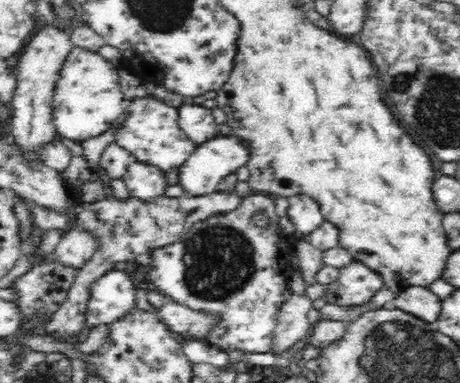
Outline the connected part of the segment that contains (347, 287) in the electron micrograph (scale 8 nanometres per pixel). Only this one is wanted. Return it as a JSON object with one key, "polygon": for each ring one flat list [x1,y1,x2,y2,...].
{"polygon":[[354,260,340,269,339,278,326,286,325,295,331,305,363,305,383,284,383,277,377,270]]}

